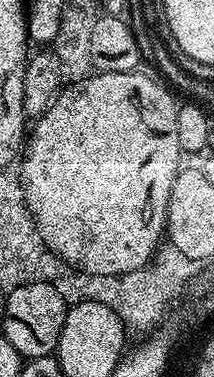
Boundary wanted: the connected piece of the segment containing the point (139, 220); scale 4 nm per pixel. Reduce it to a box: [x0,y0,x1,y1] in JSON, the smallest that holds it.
[19,70,182,275]

